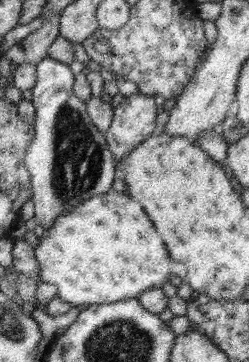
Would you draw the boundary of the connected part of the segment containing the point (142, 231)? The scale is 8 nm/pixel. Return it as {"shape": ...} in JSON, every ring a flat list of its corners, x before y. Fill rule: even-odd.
{"shape":[[114,190,100,196,92,196,84,204,76,206,74,212,68,212,64,216,60,214,56,218,56,224,39,238,35,257,41,267,39,280,54,284,57,288,57,298,72,306,137,298,145,290,160,288,168,282,170,276,170,256,154,224,148,220,148,216,144,216,144,210,140,204,136,204,136,200,130,200,126,194]]}

